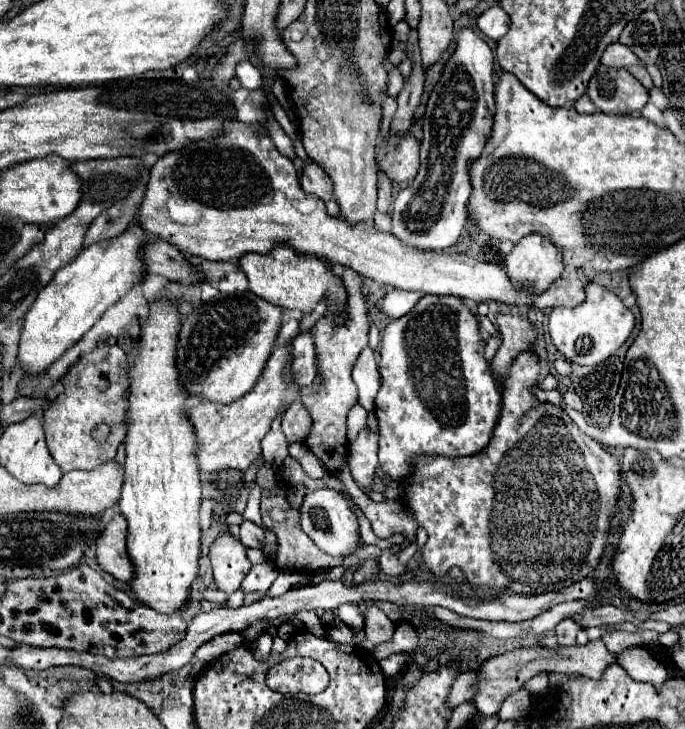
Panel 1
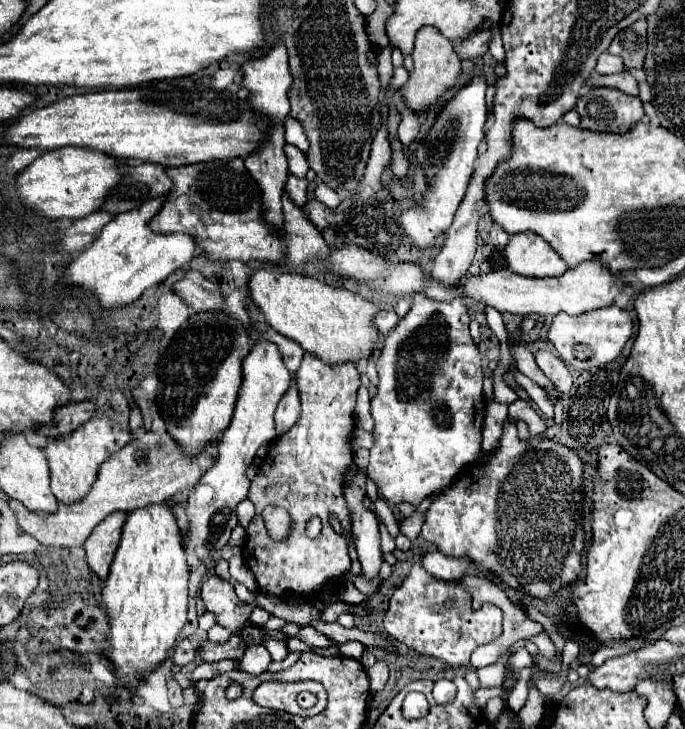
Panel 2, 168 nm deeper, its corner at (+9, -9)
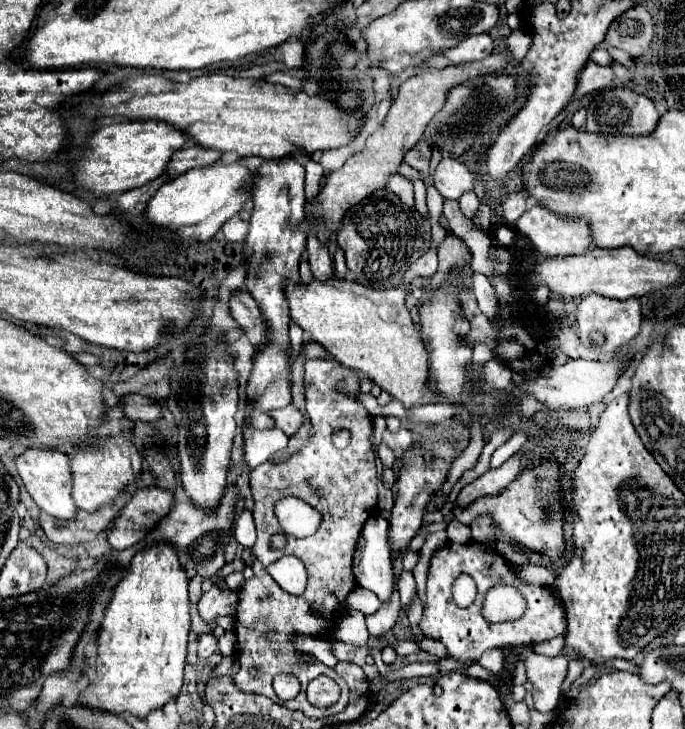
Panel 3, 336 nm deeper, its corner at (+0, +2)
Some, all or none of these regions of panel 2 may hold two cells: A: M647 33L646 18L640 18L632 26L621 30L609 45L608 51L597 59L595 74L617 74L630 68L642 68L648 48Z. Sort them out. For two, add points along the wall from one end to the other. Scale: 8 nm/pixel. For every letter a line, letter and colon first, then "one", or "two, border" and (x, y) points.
A: two, border (607, 51), (618, 55), (627, 69)

